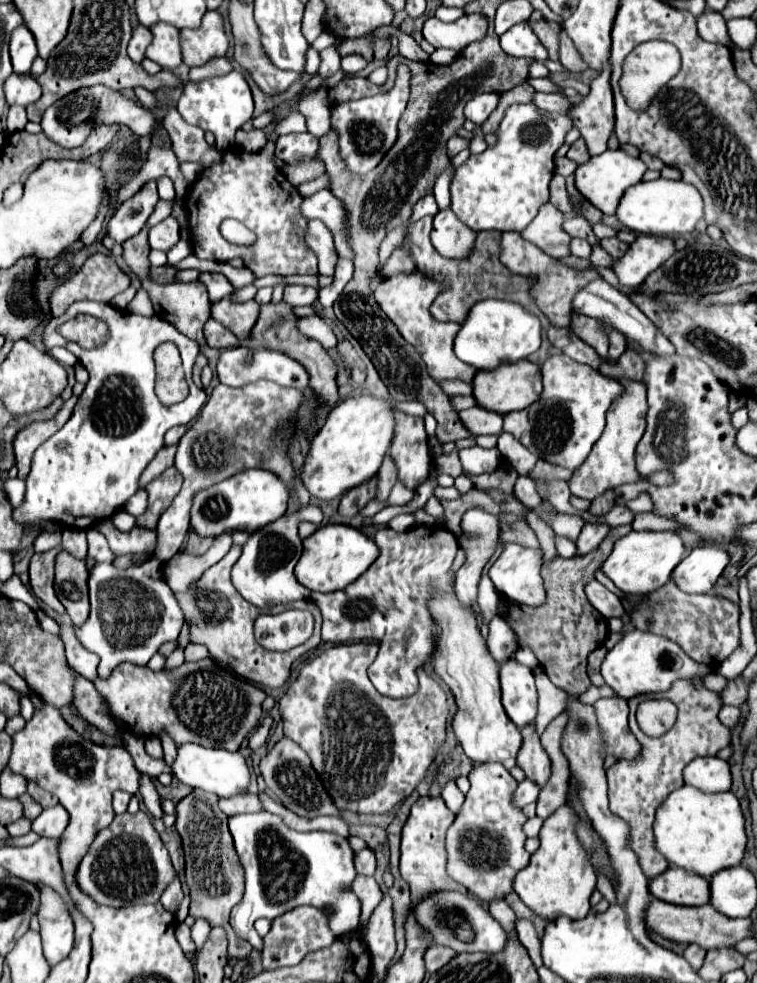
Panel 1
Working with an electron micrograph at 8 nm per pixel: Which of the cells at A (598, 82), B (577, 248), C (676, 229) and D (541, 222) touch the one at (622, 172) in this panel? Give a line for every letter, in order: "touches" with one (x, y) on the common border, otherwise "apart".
A: touches (599, 154)
B: apart
C: touches (623, 195)
D: apart

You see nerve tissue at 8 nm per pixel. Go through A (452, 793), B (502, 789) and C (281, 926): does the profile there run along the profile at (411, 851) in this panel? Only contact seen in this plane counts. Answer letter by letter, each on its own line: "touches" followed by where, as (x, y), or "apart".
A: touches (447, 805)
B: touches (447, 859)
C: apart

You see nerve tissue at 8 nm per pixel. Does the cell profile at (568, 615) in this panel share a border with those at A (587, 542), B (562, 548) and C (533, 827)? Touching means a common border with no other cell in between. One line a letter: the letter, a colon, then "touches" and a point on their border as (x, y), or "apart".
A: touches (598, 546)
B: touches (566, 558)
C: apart

